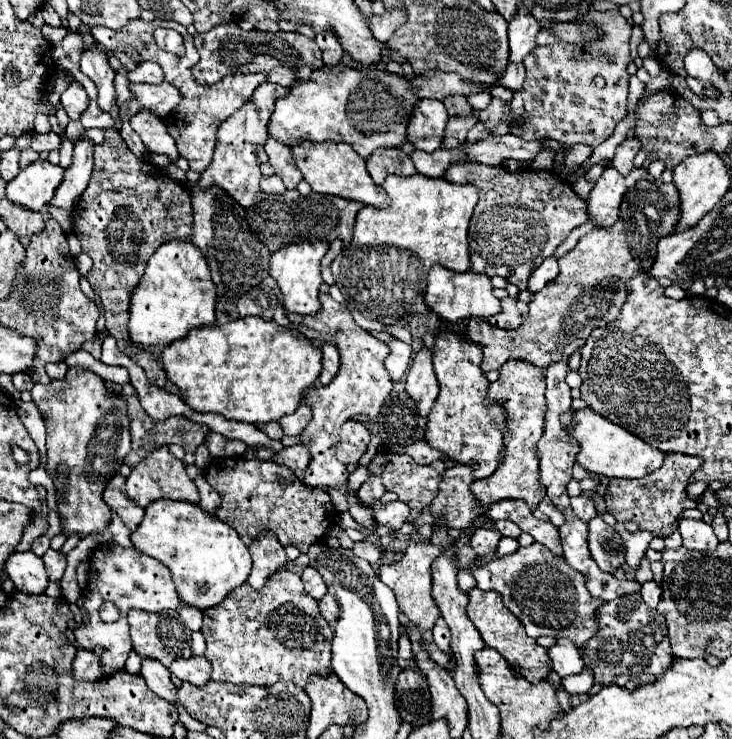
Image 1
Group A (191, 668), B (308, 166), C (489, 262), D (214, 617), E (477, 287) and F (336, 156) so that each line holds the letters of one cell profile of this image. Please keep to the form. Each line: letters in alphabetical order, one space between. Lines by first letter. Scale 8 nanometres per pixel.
A
B F
C
D
E

